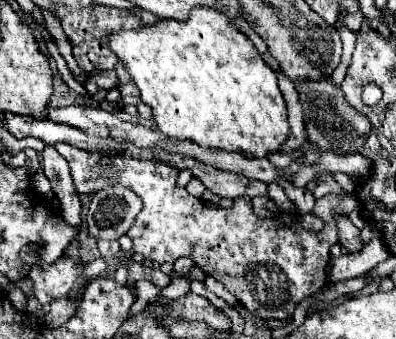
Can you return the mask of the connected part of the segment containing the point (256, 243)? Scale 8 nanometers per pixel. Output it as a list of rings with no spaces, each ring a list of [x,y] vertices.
[[[59,142],[55,148],[69,162],[79,194],[91,194],[113,184],[123,184],[141,196],[143,210],[127,232],[137,254],[143,254],[157,264],[189,256],[205,274],[219,280],[253,316],[265,320],[289,318],[303,298],[319,292],[327,284],[329,248],[337,242],[333,216],[341,212],[347,216],[357,208],[353,196],[327,194],[319,198],[311,214],[321,218],[325,228],[313,232],[303,228],[299,216],[293,212],[279,214],[279,220],[257,218],[251,198],[243,196],[235,198],[233,208],[213,208],[187,194],[187,190],[177,188],[175,178],[179,170],[161,162],[125,156],[101,158],[67,142]]]

